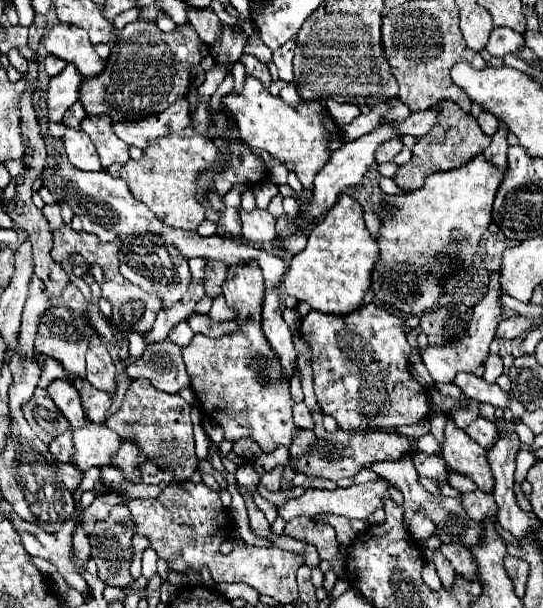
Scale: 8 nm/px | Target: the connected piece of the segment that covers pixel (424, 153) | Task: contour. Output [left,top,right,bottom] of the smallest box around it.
[394,100,492,192]

